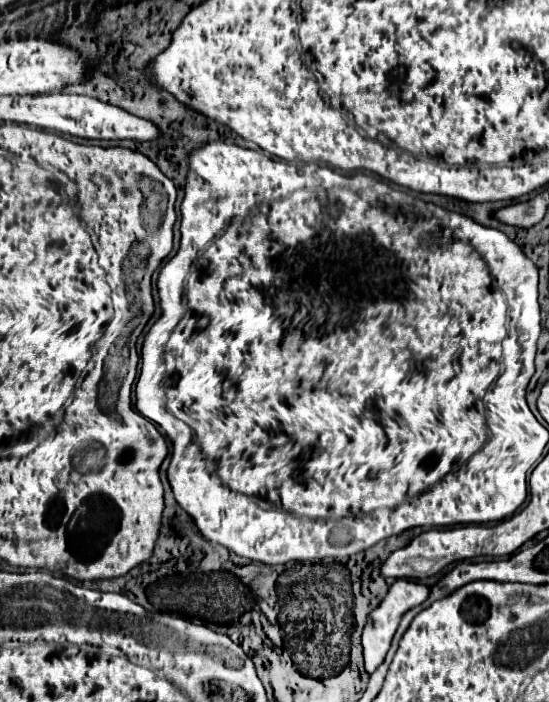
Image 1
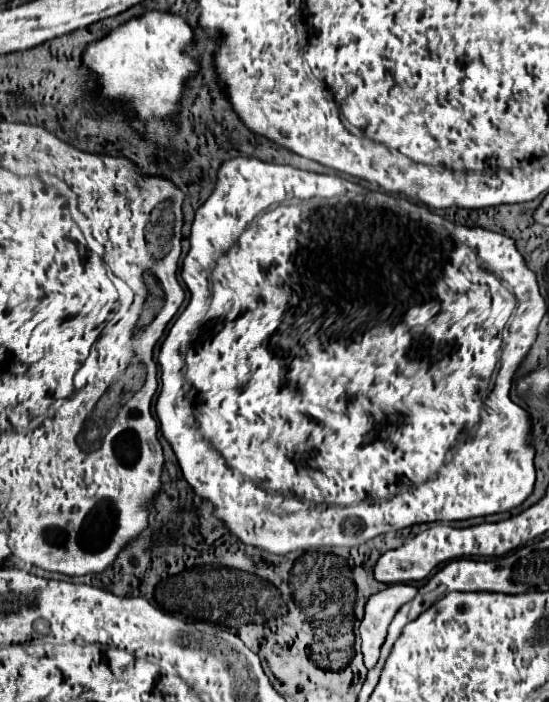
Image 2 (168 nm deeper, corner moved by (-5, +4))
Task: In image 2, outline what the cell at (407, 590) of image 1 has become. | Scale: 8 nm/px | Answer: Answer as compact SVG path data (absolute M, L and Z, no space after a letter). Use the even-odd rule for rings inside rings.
M397 583L389 585L383 591L375 593L369 597L365 605L365 617L359 627L359 637L361 637L361 651L365 659L365 667L371 669L377 659L379 659L379 649L385 641L387 627L393 619L393 615L399 611L401 605L411 601L417 595L417 587Z

